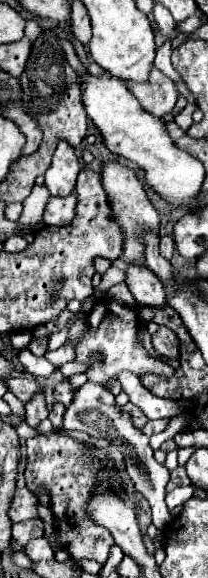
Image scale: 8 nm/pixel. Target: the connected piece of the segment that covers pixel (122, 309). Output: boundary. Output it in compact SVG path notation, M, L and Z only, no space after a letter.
M99 300L93 310L87 316L87 330L83 336L69 340L69 344L75 350L75 362L87 362L89 368L85 370L85 376L89 382L107 384L109 380L117 380L117 374L127 370L135 376L143 376L143 372L155 372L155 376L173 376L175 368L151 358L143 344L137 340L139 332L139 318L137 312L125 304L119 304L113 300L113 310L109 308L107 300Z

